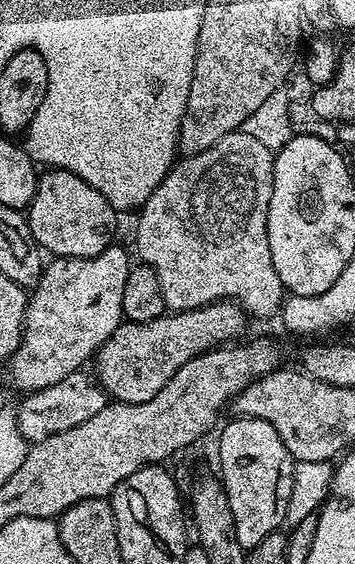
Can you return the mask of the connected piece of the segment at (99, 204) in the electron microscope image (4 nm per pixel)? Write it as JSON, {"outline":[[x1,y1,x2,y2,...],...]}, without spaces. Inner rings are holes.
{"outline":[[44,169,25,213,36,242,51,256,92,258,106,252,107,247,116,241,117,211,101,192,97,192,97,188,85,184,81,176,73,176,68,170]]}

